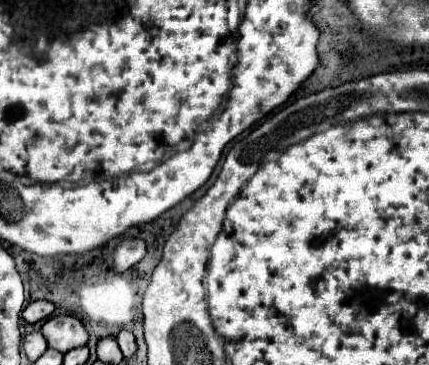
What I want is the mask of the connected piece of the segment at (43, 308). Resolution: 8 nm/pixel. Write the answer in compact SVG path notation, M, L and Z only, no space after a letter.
M37 300L37 302L31 302L25 310L23 310L23 318L25 318L25 322L29 322L29 324L35 324L35 322L39 322L39 320L45 320L45 318L49 318L51 316L51 302L47 302L47 300Z

